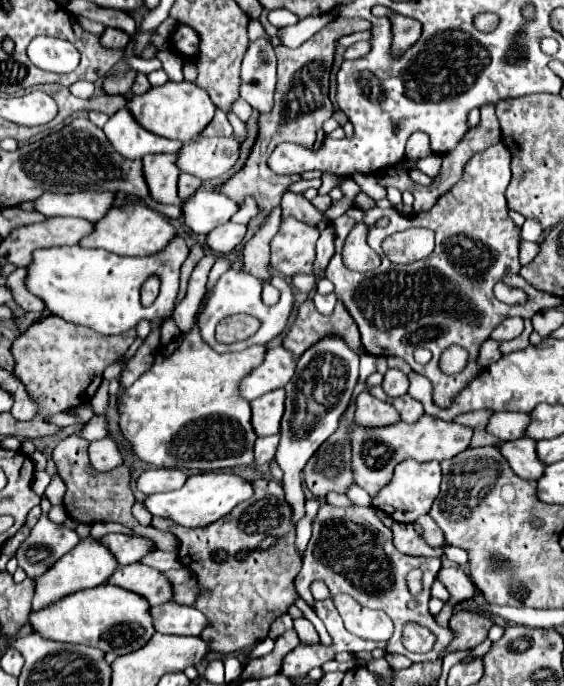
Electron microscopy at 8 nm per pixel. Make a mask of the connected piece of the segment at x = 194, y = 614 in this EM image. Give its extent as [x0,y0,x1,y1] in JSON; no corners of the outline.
[150,602,206,636]

